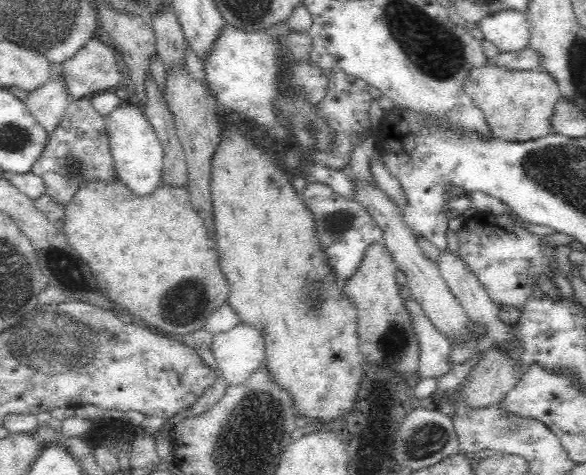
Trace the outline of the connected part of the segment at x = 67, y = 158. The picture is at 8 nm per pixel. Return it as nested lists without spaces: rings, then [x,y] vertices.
[[[92,96],[69,101],[60,126],[49,137],[42,156],[36,160],[31,170],[44,181],[45,194],[54,204],[65,209],[73,202],[80,188],[87,187],[88,184],[119,182],[106,130],[107,118],[96,111]]]

